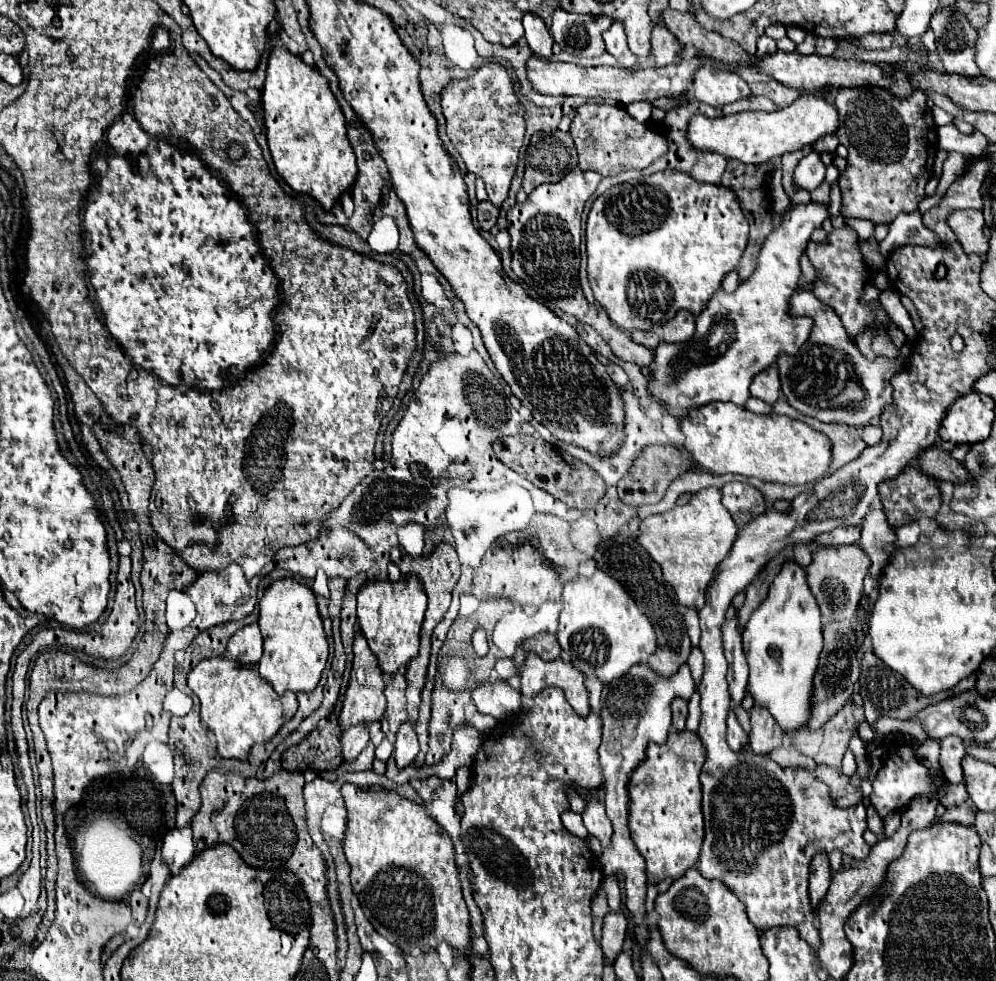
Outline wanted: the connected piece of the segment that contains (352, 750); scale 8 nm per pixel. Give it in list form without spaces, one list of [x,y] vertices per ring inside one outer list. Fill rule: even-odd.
[[[356,724],[344,730],[342,734],[342,754],[344,760],[354,760],[370,742],[370,734],[368,734],[368,724]]]

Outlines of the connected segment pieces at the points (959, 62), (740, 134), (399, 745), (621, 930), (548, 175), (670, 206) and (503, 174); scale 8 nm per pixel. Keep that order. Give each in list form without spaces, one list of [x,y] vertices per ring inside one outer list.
[[[954,4],[940,6],[932,16],[930,28],[936,34],[936,48],[946,74],[960,74],[970,78],[980,76],[980,68],[974,62],[976,48],[966,46],[966,30],[954,30]]]
[[[802,94],[790,106],[776,112],[738,112],[730,116],[708,118],[694,114],[688,122],[686,138],[696,150],[716,152],[726,158],[736,158],[742,164],[762,164],[772,158],[780,158],[786,152],[800,150],[806,144],[814,144],[818,138],[836,132],[838,112],[832,102],[820,94]]]
[[[404,722],[400,730],[396,732],[396,742],[394,742],[394,756],[398,768],[404,768],[414,762],[418,754],[418,738],[410,722]]]
[[[606,914],[604,918],[604,928],[602,928],[602,952],[604,952],[604,960],[606,964],[614,964],[616,956],[622,950],[622,942],[626,936],[626,918],[624,914]]]
[[[538,132],[530,138],[526,148],[526,174],[522,188],[530,194],[544,182],[558,182],[578,166],[576,146],[566,132]]]
[[[662,170],[650,176],[642,176],[636,180],[628,180],[622,184],[612,186],[612,190],[604,192],[602,196],[598,196],[592,204],[592,210],[588,214],[586,220],[586,248],[588,248],[588,280],[590,286],[594,290],[596,300],[606,308],[610,320],[622,328],[624,332],[630,332],[634,328],[638,330],[654,330],[660,328],[666,320],[674,318],[674,314],[678,310],[690,310],[692,314],[700,314],[700,310],[708,304],[708,298],[712,298],[712,294],[720,288],[724,274],[728,274],[728,270],[734,270],[738,266],[740,254],[744,252],[744,246],[748,244],[748,220],[744,218],[742,210],[740,210],[740,202],[736,202],[736,194],[732,194],[732,190],[720,186],[720,184],[706,184],[706,182],[698,182],[694,180],[690,174],[678,172],[678,170]]]
[[[482,64],[468,78],[450,80],[440,98],[452,144],[466,162],[466,168],[484,180],[488,200],[500,206],[508,196],[512,176],[518,168],[518,152],[526,132],[524,106],[514,92],[514,78],[502,64]]]

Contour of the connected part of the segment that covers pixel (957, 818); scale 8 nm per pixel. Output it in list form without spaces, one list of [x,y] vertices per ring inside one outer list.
[[[970,800],[958,804],[958,806],[950,806],[944,816],[938,820],[938,822],[958,822],[958,824],[974,824],[974,818],[976,818],[976,808],[972,806]]]

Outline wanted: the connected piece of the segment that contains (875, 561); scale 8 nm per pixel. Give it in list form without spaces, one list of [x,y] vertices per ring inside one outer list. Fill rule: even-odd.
[[[870,510],[870,514],[862,522],[862,538],[858,546],[870,554],[870,574],[874,578],[880,576],[884,566],[890,562],[890,556],[896,550],[894,542],[896,534],[894,528],[888,524],[886,514],[882,510]]]

